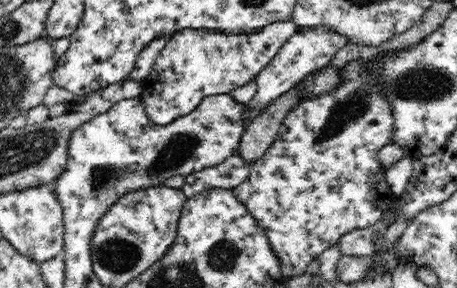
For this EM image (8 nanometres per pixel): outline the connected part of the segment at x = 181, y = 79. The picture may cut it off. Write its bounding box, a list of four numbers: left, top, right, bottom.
[140,20,299,125]

